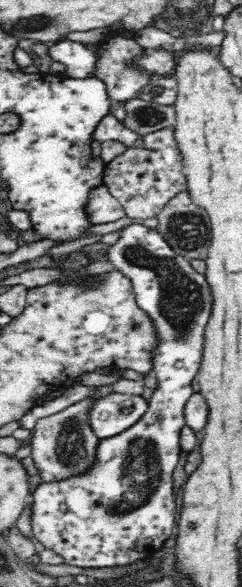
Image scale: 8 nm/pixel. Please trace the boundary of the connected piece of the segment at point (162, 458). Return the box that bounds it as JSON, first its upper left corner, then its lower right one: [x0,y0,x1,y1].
[30,220,214,568]

